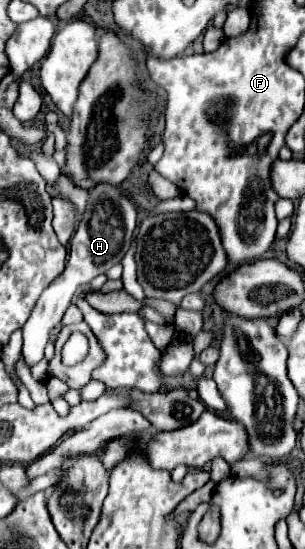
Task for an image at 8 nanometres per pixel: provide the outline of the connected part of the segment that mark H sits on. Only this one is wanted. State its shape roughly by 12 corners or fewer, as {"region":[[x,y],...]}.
{"region":[[96,186],[64,274],[22,326],[22,360],[44,358],[74,292],[124,258],[136,208]]}

